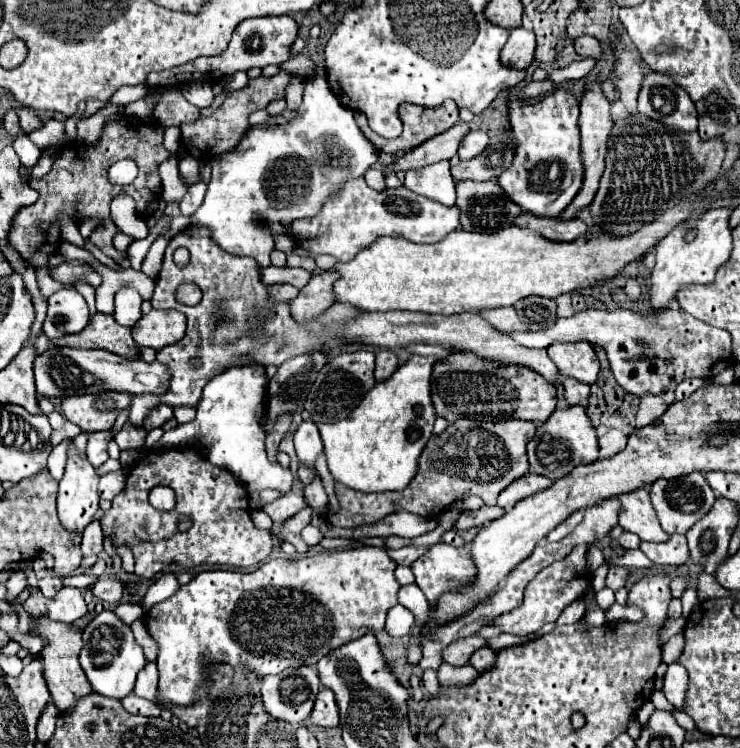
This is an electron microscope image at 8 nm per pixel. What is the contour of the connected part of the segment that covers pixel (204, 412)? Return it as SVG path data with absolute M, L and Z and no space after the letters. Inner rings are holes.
M255 364L233 366L227 372L221 372L203 388L203 398L197 404L197 418L189 424L177 426L175 430L167 430L151 448L201 450L211 464L227 468L239 482L243 482L247 492L277 488L281 494L285 494L293 484L293 476L289 470L281 468L281 464L269 462L265 454L265 430L261 426L265 386L265 368Z

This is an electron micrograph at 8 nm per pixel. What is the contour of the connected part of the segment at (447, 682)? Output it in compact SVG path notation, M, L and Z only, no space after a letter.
M443 662L437 670L439 683L443 686L465 686L473 682L478 675L470 664L455 667Z

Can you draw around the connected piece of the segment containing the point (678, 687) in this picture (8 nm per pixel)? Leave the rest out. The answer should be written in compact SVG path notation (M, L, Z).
M675 662L675 664L669 664L669 670L663 678L663 694L667 696L667 700L675 706L675 710L683 712L685 710L685 694L687 694L687 684L689 684L689 678L687 678L687 670Z

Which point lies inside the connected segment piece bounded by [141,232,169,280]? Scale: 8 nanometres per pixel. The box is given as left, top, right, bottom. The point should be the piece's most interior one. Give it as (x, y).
(152, 264)

